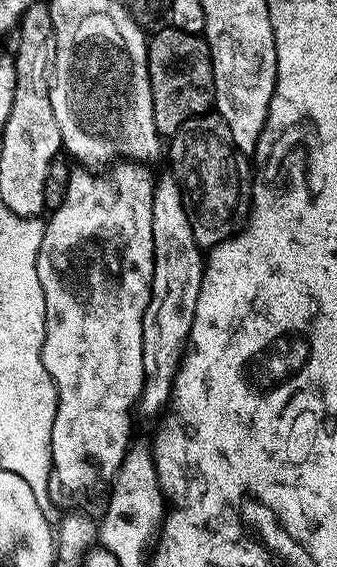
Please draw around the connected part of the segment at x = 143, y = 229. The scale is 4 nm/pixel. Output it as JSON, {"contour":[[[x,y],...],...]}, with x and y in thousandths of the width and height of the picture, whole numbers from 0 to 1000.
{"contour":[[[255,296],[211,298],[190,353],[163,370],[145,372],[142,383],[134,386],[136,400],[119,423],[119,441],[107,451],[107,487],[119,490],[119,508],[131,511],[131,550],[136,552],[136,577],[125,594],[125,640],[172,693],[172,725],[166,741],[154,748],[154,776],[148,778],[148,818],[169,855],[175,850],[178,855],[199,857],[208,864],[243,864],[252,857],[279,857],[312,836],[315,841],[335,838],[389,785],[386,737],[374,728],[401,718],[427,674],[421,559],[445,527],[445,496],[457,478],[451,367],[436,330],[430,335],[421,328],[362,328],[347,335],[338,328],[312,328],[279,307],[288,305]]]}

